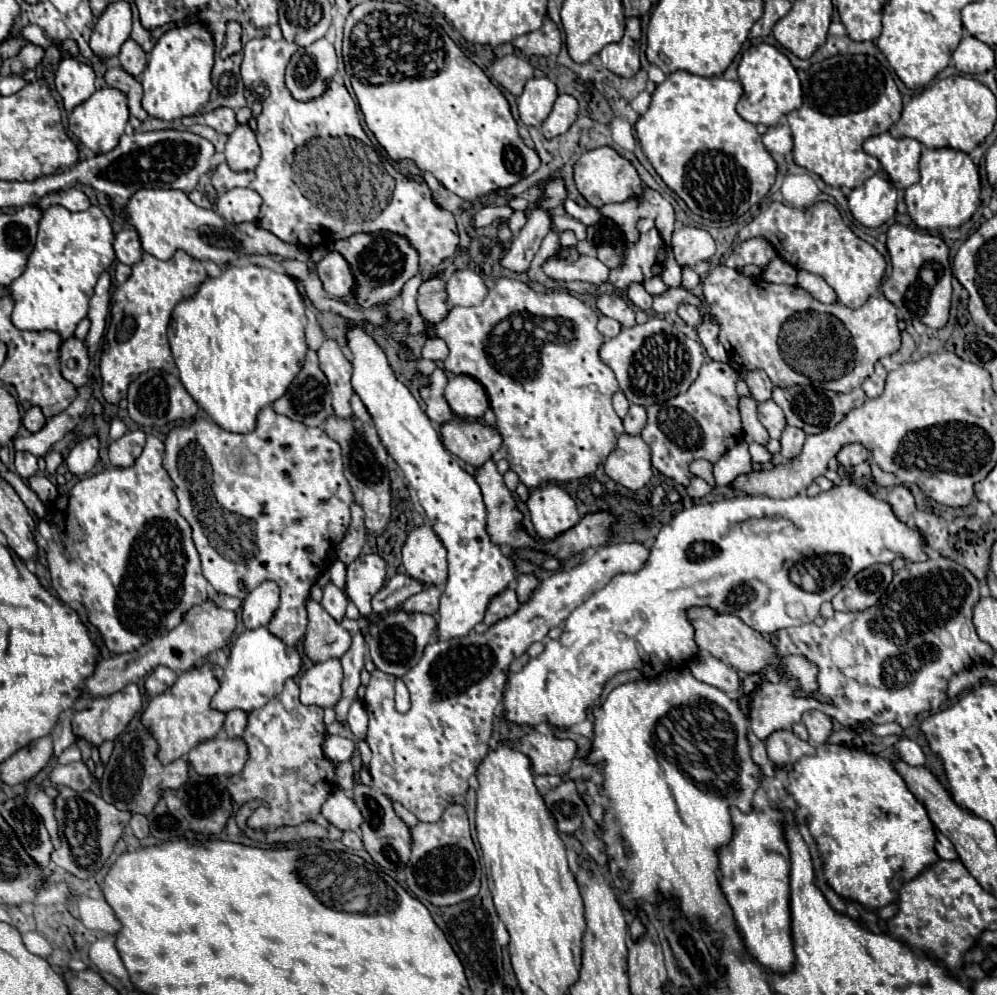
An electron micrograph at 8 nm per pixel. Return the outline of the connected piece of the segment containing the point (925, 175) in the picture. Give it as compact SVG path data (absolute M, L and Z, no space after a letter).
M924 148L920 158L920 182L906 190L910 218L924 230L956 228L972 218L980 206L980 176L972 158L962 150Z

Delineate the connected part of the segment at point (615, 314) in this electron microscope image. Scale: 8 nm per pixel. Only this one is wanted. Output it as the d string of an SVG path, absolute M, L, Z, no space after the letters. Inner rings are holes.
M600 294L596 296L596 306L604 316L610 316L618 320L624 328L636 324L634 322L634 310L616 294Z

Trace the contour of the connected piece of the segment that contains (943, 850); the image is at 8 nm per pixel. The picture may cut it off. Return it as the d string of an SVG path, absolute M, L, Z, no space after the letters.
M938 834L936 852L938 852L938 856L940 856L942 860L956 860L956 858L958 858L958 852L954 850L952 842L950 842L946 836L942 836L942 834Z

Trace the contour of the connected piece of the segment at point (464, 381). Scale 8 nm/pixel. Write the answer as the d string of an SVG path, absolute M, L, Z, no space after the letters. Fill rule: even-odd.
M456 374L448 380L444 398L456 416L464 416L472 420L482 418L486 408L490 406L482 384L466 374Z

